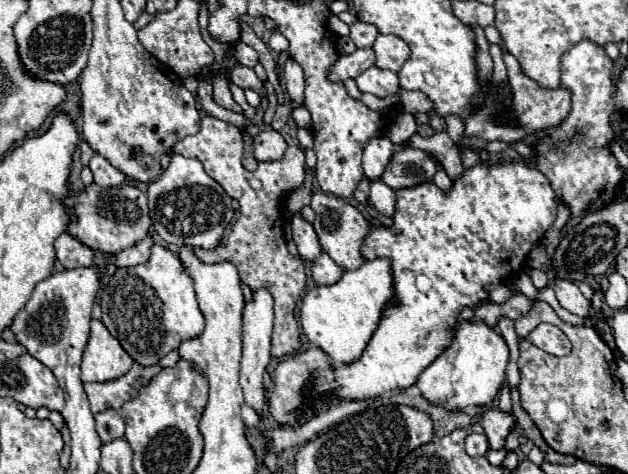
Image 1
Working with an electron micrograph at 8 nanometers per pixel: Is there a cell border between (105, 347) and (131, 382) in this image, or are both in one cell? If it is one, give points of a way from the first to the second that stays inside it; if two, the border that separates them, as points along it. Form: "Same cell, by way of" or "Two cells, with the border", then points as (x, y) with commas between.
Two cells, with the border (84, 383), (115, 380), (115, 378), (120, 378), (123, 374), (127, 374), (134, 366), (134, 363)

